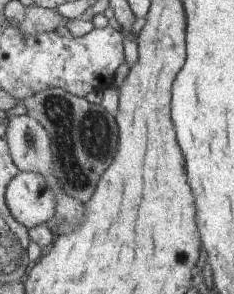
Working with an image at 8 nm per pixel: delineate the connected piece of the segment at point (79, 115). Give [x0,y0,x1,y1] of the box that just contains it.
[22,88,118,203]

